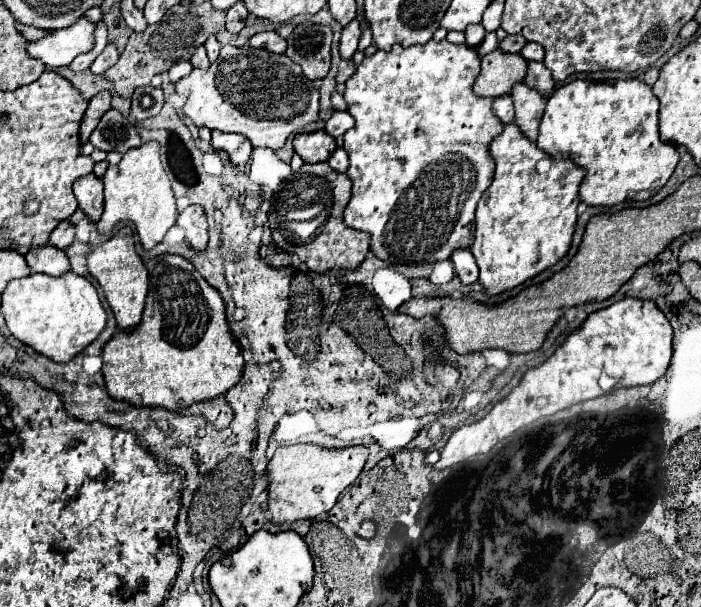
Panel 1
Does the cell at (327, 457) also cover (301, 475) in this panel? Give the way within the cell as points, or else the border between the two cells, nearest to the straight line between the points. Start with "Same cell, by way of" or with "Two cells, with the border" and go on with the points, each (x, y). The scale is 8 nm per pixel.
Same cell, by way of (315, 470)

